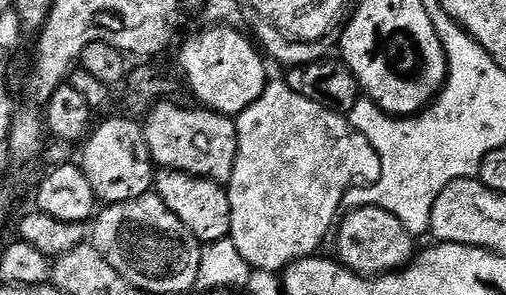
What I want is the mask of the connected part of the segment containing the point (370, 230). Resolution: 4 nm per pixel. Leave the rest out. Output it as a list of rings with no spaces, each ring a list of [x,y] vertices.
[[[365,206],[343,213],[336,226],[336,238],[337,234],[337,261],[363,278],[377,278],[380,274],[400,270],[408,265],[416,253],[415,235],[410,234],[408,228],[404,228],[404,224],[400,224],[400,220],[396,220],[396,216],[384,208]]]

